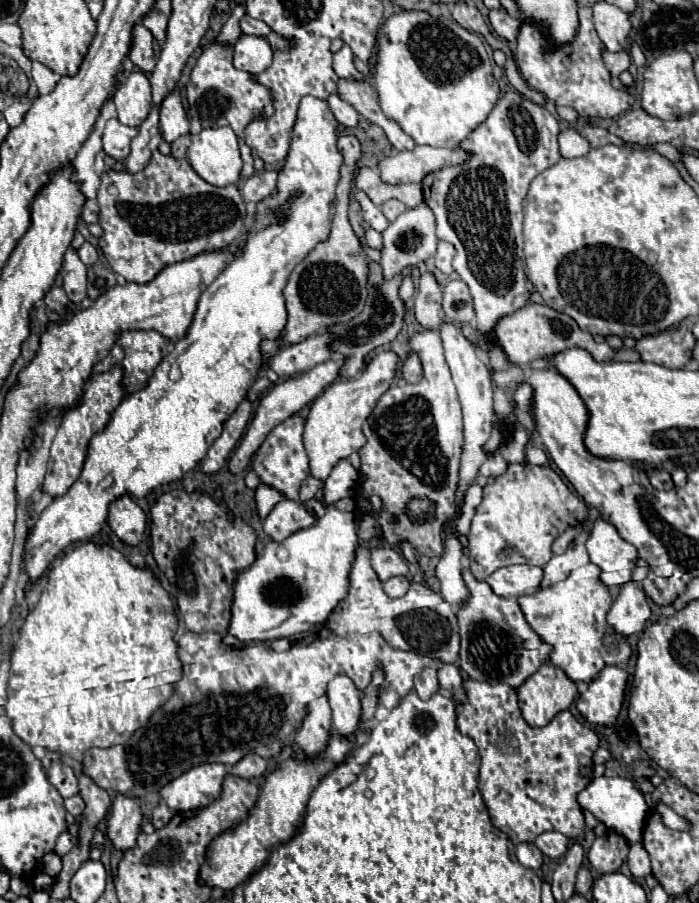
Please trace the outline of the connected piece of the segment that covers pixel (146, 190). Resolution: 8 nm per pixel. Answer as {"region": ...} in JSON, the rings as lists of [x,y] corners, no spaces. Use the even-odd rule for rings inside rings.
{"region":[[[158,149],[140,173],[124,173],[124,169],[104,171],[98,205],[104,229],[104,235],[98,239],[100,249],[112,271],[134,283],[148,283],[160,269],[200,253],[228,249],[242,233],[246,217],[236,185],[214,187],[190,167],[188,159],[162,155]],[[110,183],[116,187],[114,193],[108,191]]]}

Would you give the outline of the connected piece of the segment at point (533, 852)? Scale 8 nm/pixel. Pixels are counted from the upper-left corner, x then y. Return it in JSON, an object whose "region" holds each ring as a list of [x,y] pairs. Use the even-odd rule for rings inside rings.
{"region":[[[520,843],[516,847],[516,857],[528,869],[540,869],[540,865],[542,865],[542,853],[532,843]]]}

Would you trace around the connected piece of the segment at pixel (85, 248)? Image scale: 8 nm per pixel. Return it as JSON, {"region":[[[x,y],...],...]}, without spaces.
{"region":[[[84,243],[76,253],[78,253],[80,261],[82,261],[82,263],[86,263],[86,265],[92,265],[92,263],[96,263],[96,261],[98,261],[98,251],[96,251],[90,243]]]}

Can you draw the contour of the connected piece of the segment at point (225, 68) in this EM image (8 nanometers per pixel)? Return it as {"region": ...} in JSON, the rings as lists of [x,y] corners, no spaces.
{"region":[[[212,43],[196,61],[190,81],[186,85],[186,97],[188,97],[188,115],[190,115],[190,125],[192,133],[200,133],[206,127],[232,127],[238,143],[240,143],[240,153],[242,153],[242,177],[248,179],[254,175],[254,157],[252,149],[244,141],[244,127],[258,115],[268,117],[272,115],[272,105],[270,105],[270,91],[262,87],[260,83],[252,81],[246,71],[238,71],[232,65],[232,51],[230,47],[222,47],[218,43]]]}

